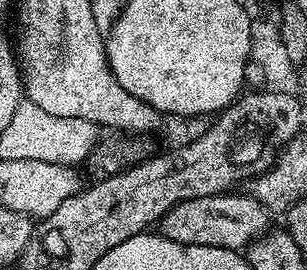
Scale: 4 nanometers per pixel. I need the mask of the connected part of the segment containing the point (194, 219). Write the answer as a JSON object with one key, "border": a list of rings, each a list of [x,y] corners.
{"border":[[[225,192],[179,202],[166,211],[158,223],[159,233],[178,244],[226,248],[233,252],[243,251],[255,238],[269,229],[270,211],[249,193]]]}

